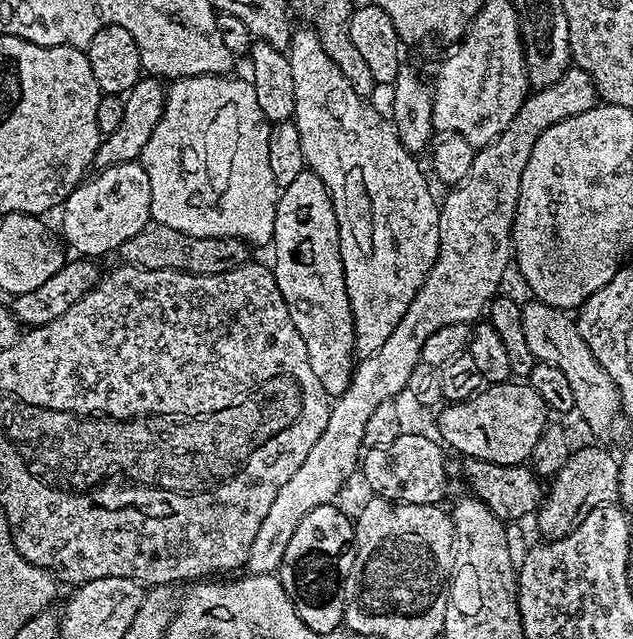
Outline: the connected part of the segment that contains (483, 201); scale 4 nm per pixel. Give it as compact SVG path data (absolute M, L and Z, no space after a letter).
M569 66L567 73L558 81L531 92L501 135L487 147L477 150L467 179L455 184L449 190L452 192L439 204L438 257L434 261L426 281L418 289L414 301L410 301L410 309L406 309L402 321L398 321L394 333L390 333L390 337L386 337L382 349L378 349L378 353L361 358L355 364L352 380L346 393L342 393L331 404L326 429L322 429L322 437L318 437L318 441L314 441L314 449L310 449L306 461L302 461L302 465L298 465L294 477L290 477L290 481L286 481L286 485L282 485L282 489L278 489L278 497L274 497L274 505L270 505L266 517L262 520L262 526L258 529L258 537L254 537L254 545L250 545L246 567L251 574L271 575L279 572L282 557L286 557L286 545L290 545L290 537L294 537L294 529L298 529L302 517L306 517L306 513L310 513L310 509L314 509L318 505L333 502L337 498L335 495L343 489L344 482L355 471L357 474L358 464L362 459L362 444L367 421L373 416L374 409L377 409L382 402L390 402L399 397L398 395L403 396L407 392L410 373L414 373L416 366L421 363L420 354L426 341L443 326L455 323L472 325L485 314L488 304L496 298L501 290L500 282L503 281L504 274L508 271L508 263L510 267L514 259L512 222L516 216L516 206L520 196L522 169L526 169L526 161L530 161L530 153L534 149L538 137L542 133L546 133L546 129L550 125L568 120L572 116L577 116L578 113L588 112L589 109L597 106L597 103L596 86L589 74L581 67Z

